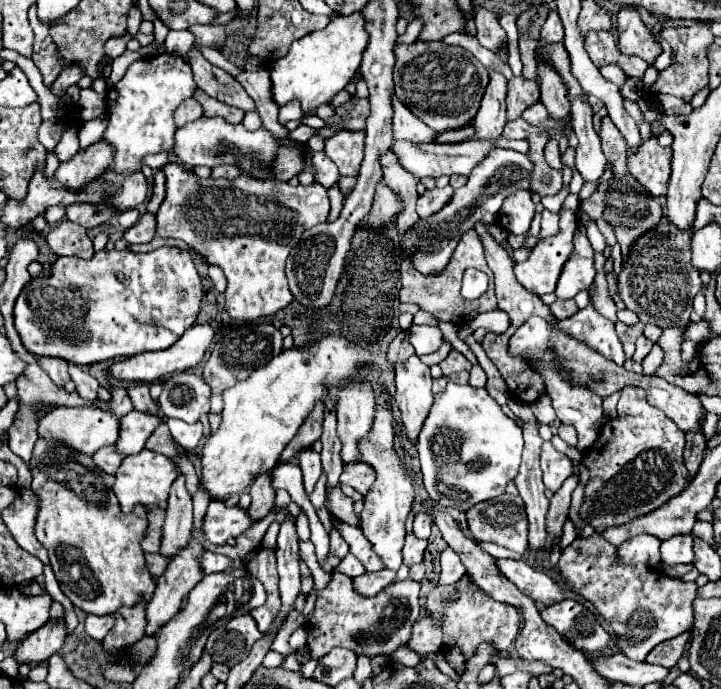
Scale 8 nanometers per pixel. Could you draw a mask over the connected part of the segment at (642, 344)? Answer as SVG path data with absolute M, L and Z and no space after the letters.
M640 335L640 337L638 337L638 341L636 341L636 353L634 353L634 359L640 363L640 361L650 353L652 345L654 345L654 343L650 343L644 335Z

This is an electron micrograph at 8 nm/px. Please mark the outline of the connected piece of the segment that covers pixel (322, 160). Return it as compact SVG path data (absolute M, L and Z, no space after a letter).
M324 151L314 153L312 163L316 169L314 181L324 185L327 189L339 181L341 175L338 168L330 157L326 157Z

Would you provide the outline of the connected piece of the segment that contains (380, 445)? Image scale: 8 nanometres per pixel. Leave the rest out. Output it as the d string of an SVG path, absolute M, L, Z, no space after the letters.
M378 409L374 417L374 425L370 437L362 441L362 461L372 465L376 471L376 483L370 493L364 497L364 511L360 515L360 529L364 537L370 541L372 551L382 559L386 569L398 571L402 565L402 545L404 545L404 523L414 503L412 479L404 473L402 461L394 453L394 429L392 429L392 413L390 409Z

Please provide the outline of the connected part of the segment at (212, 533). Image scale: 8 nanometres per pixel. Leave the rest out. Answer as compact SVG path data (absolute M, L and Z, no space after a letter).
M212 499L204 517L204 533L210 543L226 545L230 537L238 537L256 525L256 519L250 517L248 509L240 505L226 507L220 499Z

